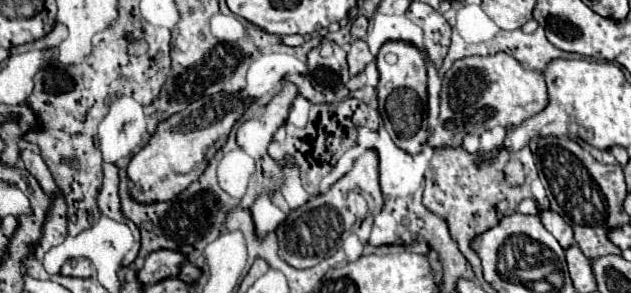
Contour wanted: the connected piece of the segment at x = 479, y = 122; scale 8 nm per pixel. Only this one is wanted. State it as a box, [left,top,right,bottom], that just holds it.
[427,53,549,149]

